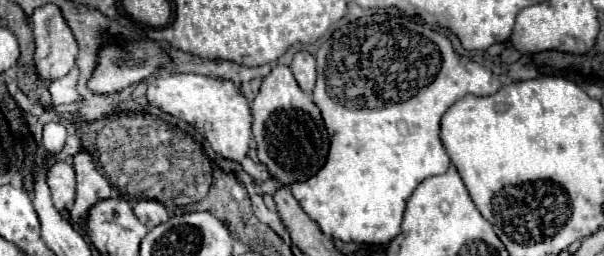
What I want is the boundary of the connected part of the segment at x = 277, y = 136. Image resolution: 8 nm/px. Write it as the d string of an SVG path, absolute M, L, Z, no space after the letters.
M273 66L269 76L265 76L257 98L253 100L251 110L257 158L273 180L283 186L291 186L295 182L309 180L323 168L329 152L329 134L325 130L321 110L313 102L313 96L299 88L287 66Z

